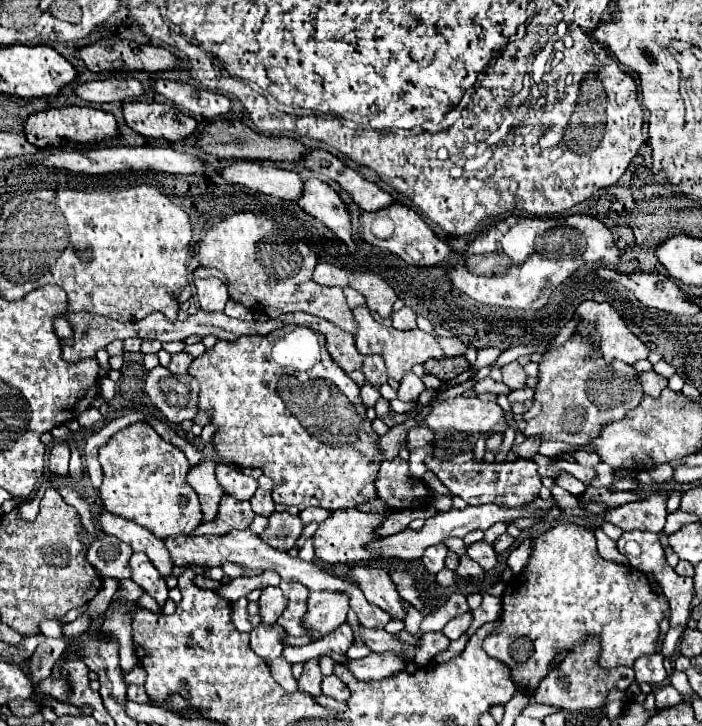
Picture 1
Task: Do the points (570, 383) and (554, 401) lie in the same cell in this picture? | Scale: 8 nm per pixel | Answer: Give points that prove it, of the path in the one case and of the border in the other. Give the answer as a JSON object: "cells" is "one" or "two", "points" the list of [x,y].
{"cells":"one","points":[[559,391]]}

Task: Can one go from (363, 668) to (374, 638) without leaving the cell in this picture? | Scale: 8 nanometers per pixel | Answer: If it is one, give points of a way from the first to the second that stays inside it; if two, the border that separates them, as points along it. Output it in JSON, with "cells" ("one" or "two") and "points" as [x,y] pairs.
{"cells":"two","points":[[372,652],[384,653],[385,651],[396,651],[398,654],[401,655],[401,657],[404,657],[408,662]]}

